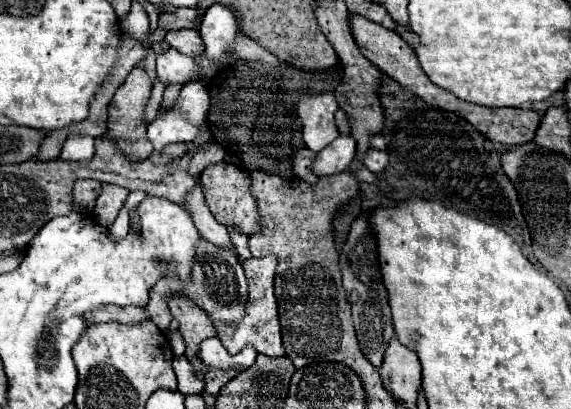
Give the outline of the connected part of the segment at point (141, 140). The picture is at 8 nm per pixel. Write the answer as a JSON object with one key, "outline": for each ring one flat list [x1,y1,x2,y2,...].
{"outline":[[135,66,127,80,117,88,111,104,109,104,109,134,117,138,123,154,127,158,133,158,133,160,145,160,149,154,151,154,151,144,147,142,147,134,145,134,145,126,141,122,141,116,143,116,143,108,149,100,149,94,151,94,151,82,145,74,143,68]]}

